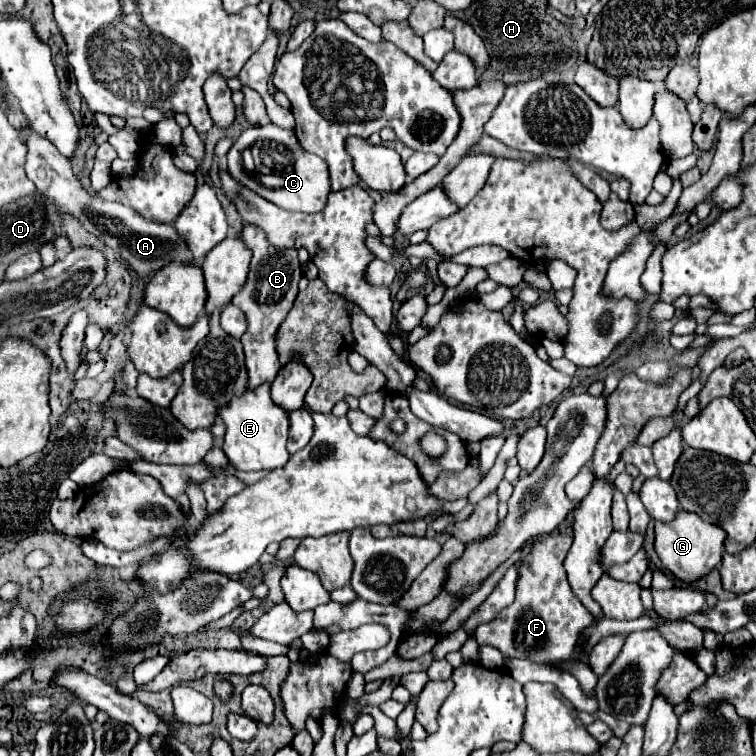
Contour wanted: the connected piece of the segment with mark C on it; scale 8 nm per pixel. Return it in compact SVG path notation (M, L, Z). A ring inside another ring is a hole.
M276 124L250 126L240 134L230 152L226 154L228 174L242 186L254 190L264 200L304 214L322 212L330 194L328 164L316 154L304 152L292 130L284 130ZM268 184L268 186L266 186Z

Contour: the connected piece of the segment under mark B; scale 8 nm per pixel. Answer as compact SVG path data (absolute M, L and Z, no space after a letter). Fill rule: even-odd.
M244 224L242 226L242 240L252 250L250 272L244 282L244 288L230 300L238 306L248 320L248 330L242 336L246 368L248 368L248 388L254 390L260 384L272 384L280 370L280 362L276 356L276 344L272 344L272 336L276 336L276 328L282 324L286 314L290 312L294 298L298 294L298 282L302 278L302 268L298 262L298 254L294 248L276 248L268 242L266 232L258 226Z

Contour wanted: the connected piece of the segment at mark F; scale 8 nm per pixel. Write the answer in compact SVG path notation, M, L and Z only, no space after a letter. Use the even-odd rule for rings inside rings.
M552 532L548 536L542 536L534 542L532 552L522 560L518 568L518 582L516 582L516 598L510 606L502 608L490 622L480 624L474 630L474 636L478 644L492 644L508 658L526 658L536 664L548 664L548 662L564 662L566 656L572 656L574 644L578 642L578 636L584 628L592 626L590 612L576 600L572 594L572 588L566 580L564 572L564 556L568 554L568 548L572 546L572 536L562 536L558 532Z

